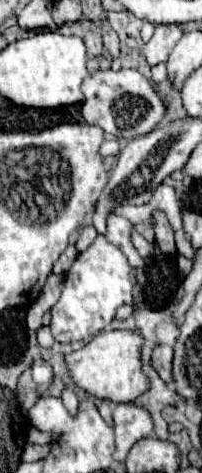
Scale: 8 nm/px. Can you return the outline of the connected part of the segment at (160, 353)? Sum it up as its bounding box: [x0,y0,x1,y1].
[153,345,173,383]

